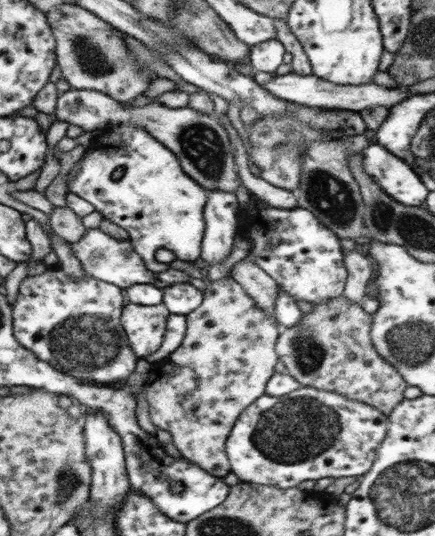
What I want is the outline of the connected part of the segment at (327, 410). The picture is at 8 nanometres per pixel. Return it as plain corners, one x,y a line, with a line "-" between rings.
301,386
281,397
262,395
247,406
233,425
226,441
231,473
241,482
281,489
297,488
302,481
323,478
362,477
371,469
380,443
388,430
388,415
334,391

